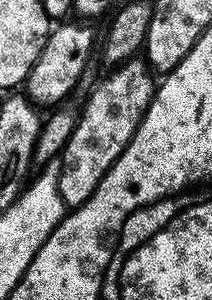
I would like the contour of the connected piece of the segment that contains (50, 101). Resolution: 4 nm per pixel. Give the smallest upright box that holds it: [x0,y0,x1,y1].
[22,22,98,109]

